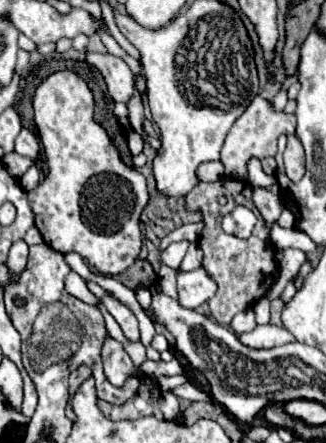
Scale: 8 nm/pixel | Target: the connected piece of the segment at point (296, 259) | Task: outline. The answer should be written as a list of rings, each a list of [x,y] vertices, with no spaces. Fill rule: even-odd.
[[[289,248],[283,252],[283,260],[279,262],[279,270],[277,270],[277,276],[275,276],[275,282],[271,284],[269,292],[267,292],[267,298],[273,300],[277,298],[283,288],[287,286],[287,282],[299,272],[301,264],[307,260],[307,256],[301,252],[301,250],[295,250],[295,248]]]

